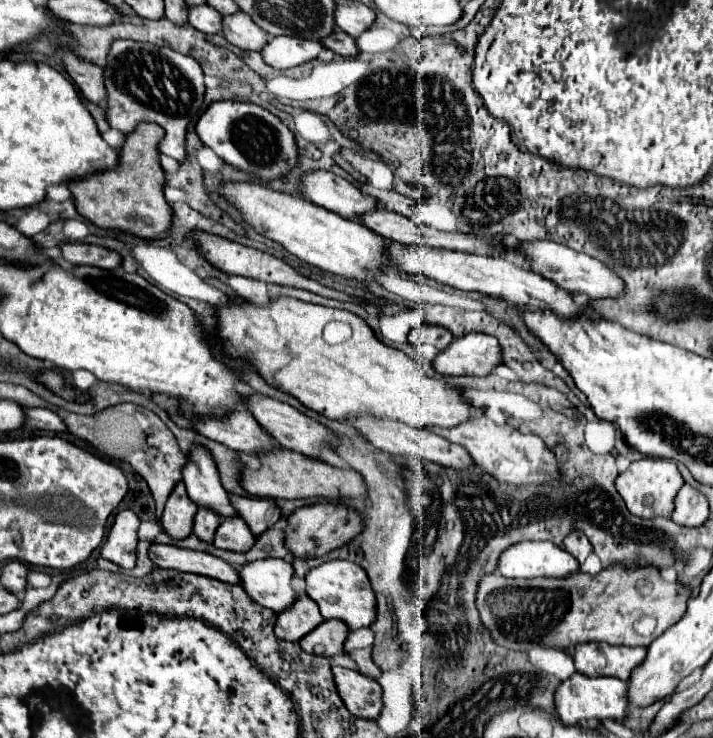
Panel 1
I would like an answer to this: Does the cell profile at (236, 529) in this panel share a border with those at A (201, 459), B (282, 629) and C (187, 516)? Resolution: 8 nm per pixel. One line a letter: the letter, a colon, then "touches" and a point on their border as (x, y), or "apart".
A: touches (229, 516)
B: apart
C: apart

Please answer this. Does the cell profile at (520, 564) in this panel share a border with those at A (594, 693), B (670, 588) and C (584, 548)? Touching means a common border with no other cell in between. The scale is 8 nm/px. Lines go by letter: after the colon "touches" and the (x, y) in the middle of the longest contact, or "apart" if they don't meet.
A: apart
B: touches (535, 577)
C: touches (571, 554)

